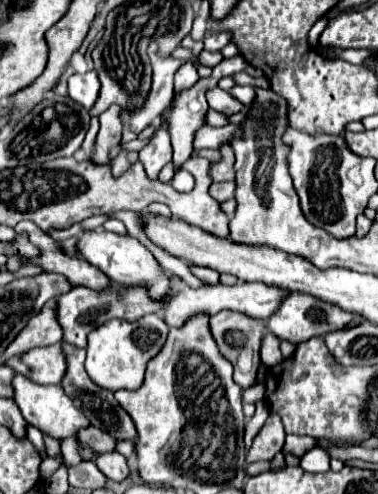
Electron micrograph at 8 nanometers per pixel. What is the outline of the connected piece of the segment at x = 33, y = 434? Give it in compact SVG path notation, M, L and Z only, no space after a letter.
M28 425L27 426L27 437L34 444L35 448L38 450L42 459L46 458L46 446L43 440L43 434L37 428Z

